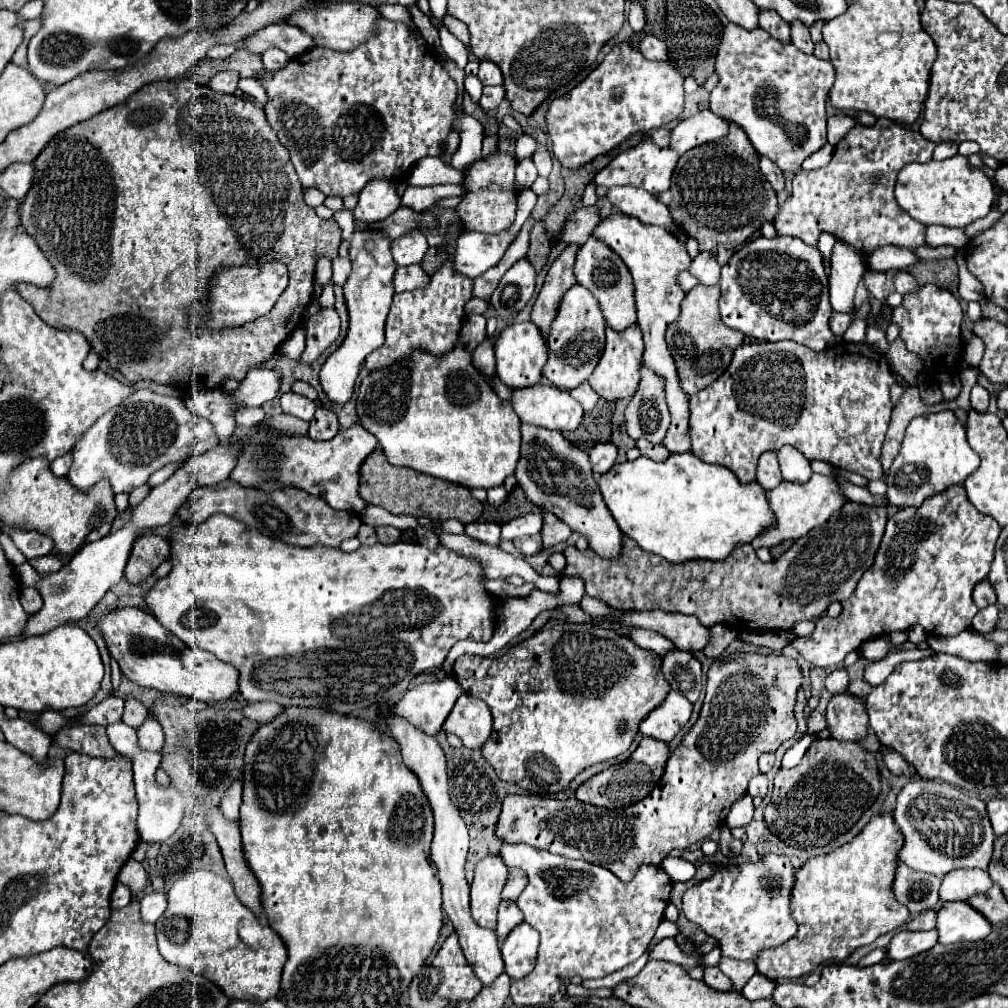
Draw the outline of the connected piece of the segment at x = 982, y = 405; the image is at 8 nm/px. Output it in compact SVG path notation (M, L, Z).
M975 384L973 390L971 390L971 406L973 406L973 410L977 410L977 412L987 412L989 392L987 392L983 386L979 386L979 384Z

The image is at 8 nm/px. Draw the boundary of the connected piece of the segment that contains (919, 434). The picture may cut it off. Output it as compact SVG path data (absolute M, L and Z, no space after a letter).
M953 410L915 416L907 426L903 448L893 460L889 476L887 500L897 508L919 506L927 496L947 490L951 484L963 484L965 478L979 466L979 456L971 450L965 426L957 420Z

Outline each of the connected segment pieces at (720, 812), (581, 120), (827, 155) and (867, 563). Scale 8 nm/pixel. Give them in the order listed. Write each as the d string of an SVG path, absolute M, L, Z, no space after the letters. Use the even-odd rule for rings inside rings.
M745 652L721 658L713 662L709 668L707 694L697 722L683 736L681 744L671 752L663 778L647 798L623 810L607 810L607 808L597 808L579 802L577 798L555 800L555 798L541 798L541 796L509 794L507 798L503 798L495 834L497 838L509 844L525 842L529 846L535 846L539 850L549 850L551 854L563 858L581 858L591 864L599 864L611 870L621 882L629 882L639 866L661 864L661 860L673 848L687 848L699 840L709 838L711 832L723 826L733 802L747 794L749 780L755 774L759 774L759 766L757 766L759 756L763 752L775 752L787 738L795 736L797 722L793 716L793 706L799 686L801 686L801 670L797 662L791 658L745 654ZM751 700L755 700L757 704L759 700L763 700L761 710L753 718L749 716Z
M629 40L617 42L583 82L549 104L545 122L553 156L565 168L579 168L595 156L613 150L631 134L649 132L679 120L685 104L683 80L669 62L649 62ZM613 86L623 88L621 100L611 98Z
M825 144L821 150L817 150L815 154L811 154L809 158L805 158L803 162L803 170L817 170L817 168L823 168L829 164L833 156L833 146L831 144Z
M845 502L843 510L837 510L823 526L811 530L803 538L795 540L793 546L783 552L777 560L771 560L763 564L753 546L739 546L739 550L733 550L725 560L711 562L711 560L689 560L683 564L667 564L667 560L647 554L643 548L635 546L631 538L623 536L623 556L615 560L599 558L591 548L577 550L575 546L569 546L565 550L567 568L563 570L565 576L581 576L585 580L587 596L599 598L607 602L613 608L619 610L663 610L663 612L679 612L679 614L693 614L699 618L699 622L707 628L713 624L727 624L727 626L739 626L743 630L787 630L799 620L815 620L825 614L827 606L831 602L843 602L843 598L849 598L863 576L865 570L871 568L875 550L879 550L883 532L887 522L887 508L875 508L865 506L857 502Z

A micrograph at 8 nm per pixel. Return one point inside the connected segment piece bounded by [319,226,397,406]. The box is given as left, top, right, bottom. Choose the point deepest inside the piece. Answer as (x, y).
(369, 291)

